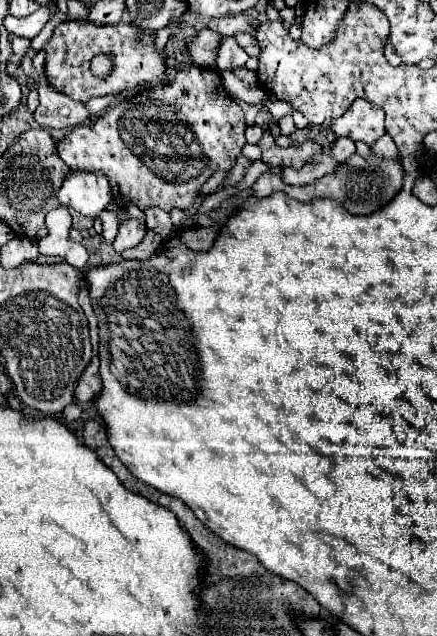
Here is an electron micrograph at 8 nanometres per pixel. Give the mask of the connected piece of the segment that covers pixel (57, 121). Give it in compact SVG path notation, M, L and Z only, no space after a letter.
M29 48L27 56L21 62L23 72L35 80L37 92L39 92L39 106L35 110L35 122L49 130L73 130L77 126L85 126L91 122L91 114L85 108L83 102L77 102L65 94L59 94L53 90L53 86L47 82L47 76L43 72L37 72L31 64L31 58L35 56L35 50Z

